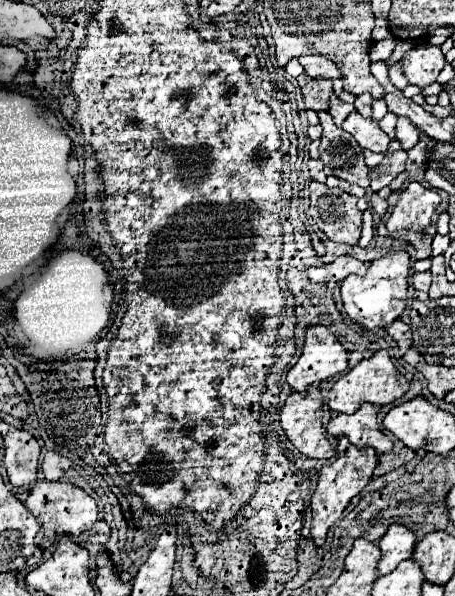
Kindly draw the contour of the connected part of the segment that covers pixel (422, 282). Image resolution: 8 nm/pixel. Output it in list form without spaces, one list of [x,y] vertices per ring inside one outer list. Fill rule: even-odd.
[[[431,271],[415,273],[415,275],[413,275],[413,287],[415,287],[415,289],[429,291],[429,285],[431,285]]]

